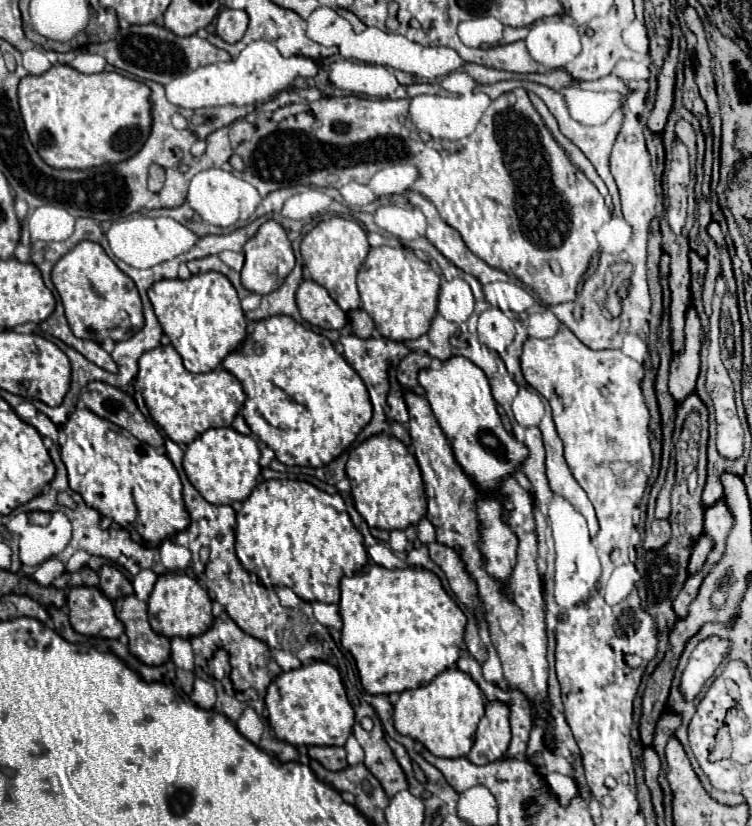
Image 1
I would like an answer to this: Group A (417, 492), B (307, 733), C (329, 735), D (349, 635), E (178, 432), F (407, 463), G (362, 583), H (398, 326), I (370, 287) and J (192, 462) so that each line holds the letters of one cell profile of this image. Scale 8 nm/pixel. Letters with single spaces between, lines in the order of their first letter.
A F
B C
D G
E
H I
J

